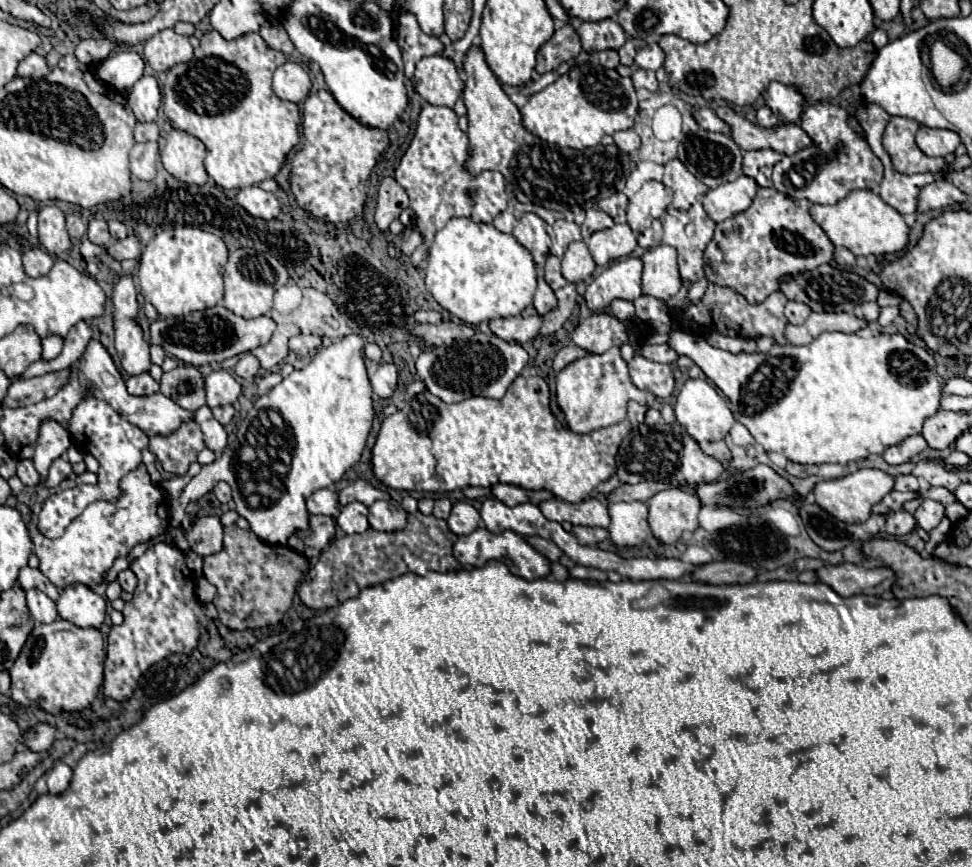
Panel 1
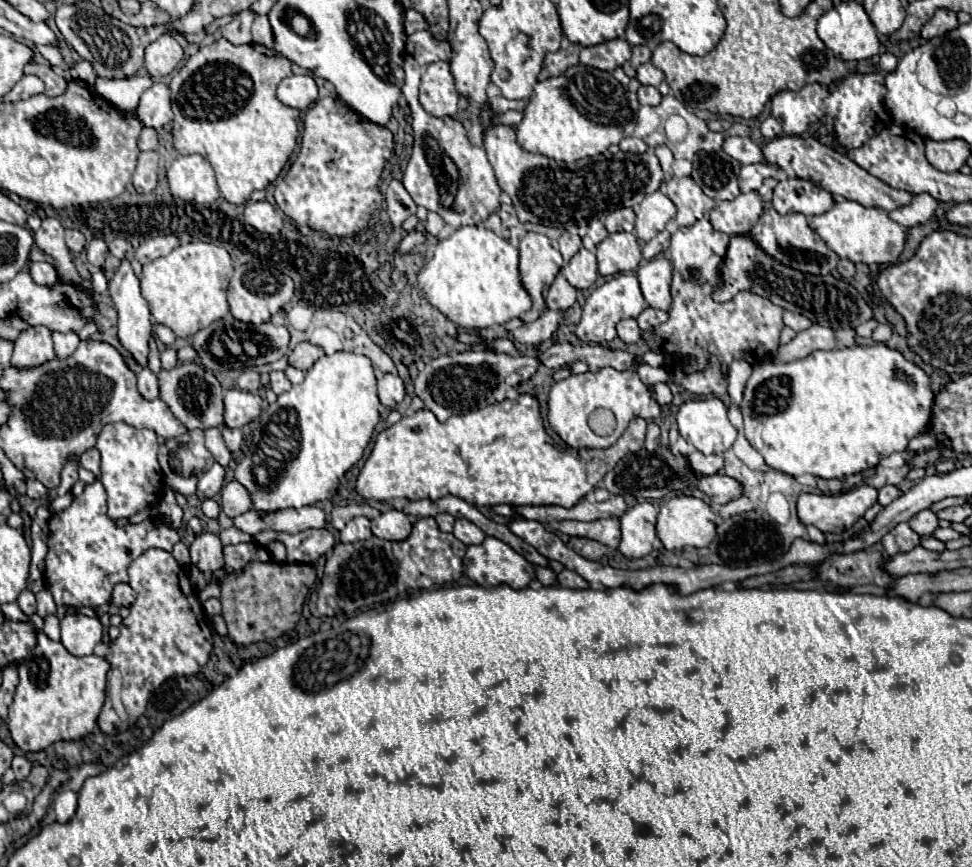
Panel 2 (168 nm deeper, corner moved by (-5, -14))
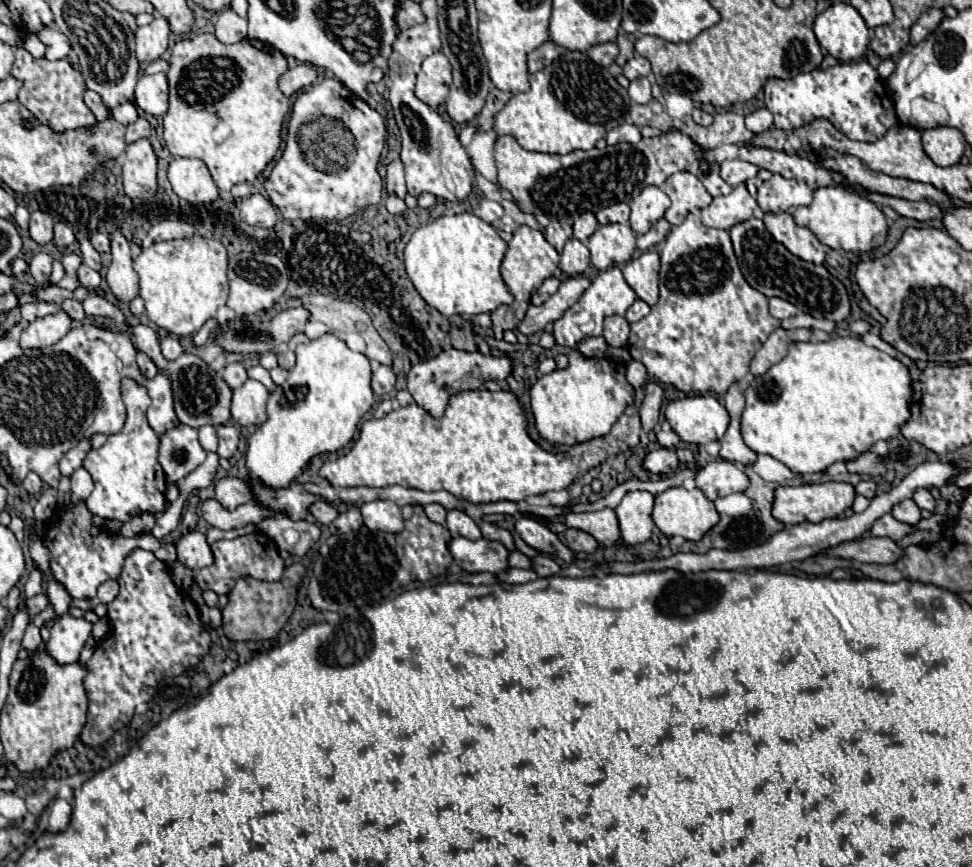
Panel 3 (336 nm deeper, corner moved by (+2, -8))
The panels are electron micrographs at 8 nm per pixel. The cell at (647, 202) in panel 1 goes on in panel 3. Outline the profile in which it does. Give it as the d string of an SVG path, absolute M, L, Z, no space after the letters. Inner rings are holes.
M645 187L631 201L631 227L635 233L647 233L667 211L669 197L659 187Z

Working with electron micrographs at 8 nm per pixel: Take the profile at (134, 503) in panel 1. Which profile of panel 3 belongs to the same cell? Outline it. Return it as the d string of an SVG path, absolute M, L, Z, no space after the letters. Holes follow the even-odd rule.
M85 503L75 507L65 507L53 519L47 521L45 547L51 553L51 571L59 583L63 583L71 597L93 599L97 595L97 587L109 579L119 579L123 561L133 549L157 551L161 541L143 533L141 537L121 537L117 533L107 533L91 523L91 513L85 509Z

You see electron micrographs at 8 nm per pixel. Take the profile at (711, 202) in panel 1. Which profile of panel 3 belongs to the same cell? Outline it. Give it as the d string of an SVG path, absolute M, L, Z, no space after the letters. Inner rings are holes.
M741 183L729 195L719 195L709 207L703 209L703 225L715 229L731 229L733 225L753 217L757 201Z

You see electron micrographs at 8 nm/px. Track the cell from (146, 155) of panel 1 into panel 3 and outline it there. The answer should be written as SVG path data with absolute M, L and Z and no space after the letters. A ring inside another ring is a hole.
M149 139L135 141L125 149L123 187L131 199L151 199L157 193L157 155Z

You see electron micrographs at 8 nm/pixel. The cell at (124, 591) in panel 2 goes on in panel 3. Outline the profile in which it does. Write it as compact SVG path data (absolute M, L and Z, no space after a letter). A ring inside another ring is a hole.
M105 581L105 583L101 583L99 585L99 589L97 589L97 599L101 601L101 603L109 603L109 601L113 601L117 597L117 581Z

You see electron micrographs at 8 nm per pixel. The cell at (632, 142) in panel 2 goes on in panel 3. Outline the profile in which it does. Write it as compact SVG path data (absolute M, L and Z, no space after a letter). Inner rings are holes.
M621 123L617 125L615 129L611 129L605 137L607 145L617 145L617 143L637 143L641 139L641 133L639 133L639 127L637 125L631 125L631 123Z

